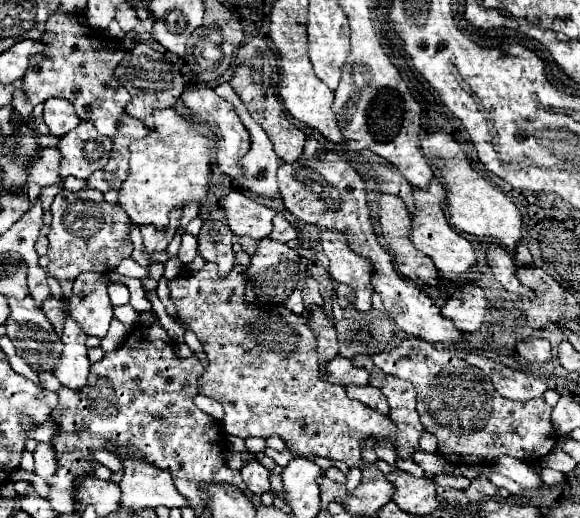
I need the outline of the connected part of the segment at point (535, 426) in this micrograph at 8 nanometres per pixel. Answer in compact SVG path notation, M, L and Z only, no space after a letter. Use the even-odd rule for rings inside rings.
M404 339L388 353L372 355L372 361L394 377L410 381L416 391L416 411L426 431L438 439L438 453L450 463L486 465L498 455L512 455L516 459L542 459L556 445L554 427L550 423L552 407L540 399L516 403L504 399L494 383L478 367L468 365L458 353L442 351L420 339Z

